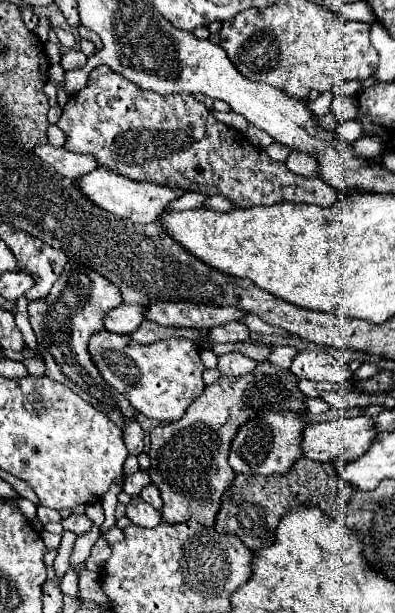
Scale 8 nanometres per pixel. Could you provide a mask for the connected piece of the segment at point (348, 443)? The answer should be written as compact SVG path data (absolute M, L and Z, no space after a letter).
M360 415L360 417L344 417L336 421L324 421L324 423L310 423L304 429L304 441L302 441L302 451L306 457L314 461L354 461L356 457L362 457L370 445L374 443L374 437L378 437L378 429L374 423L374 417Z

